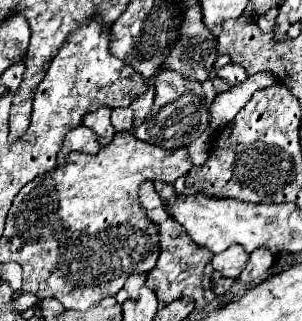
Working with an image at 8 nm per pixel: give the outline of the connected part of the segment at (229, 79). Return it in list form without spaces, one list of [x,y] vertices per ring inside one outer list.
[[[228,63],[226,69],[218,69],[218,71],[214,71],[214,75],[220,75],[228,85],[238,85],[238,83],[242,83],[246,79],[244,69],[240,65],[236,65],[236,63]]]

